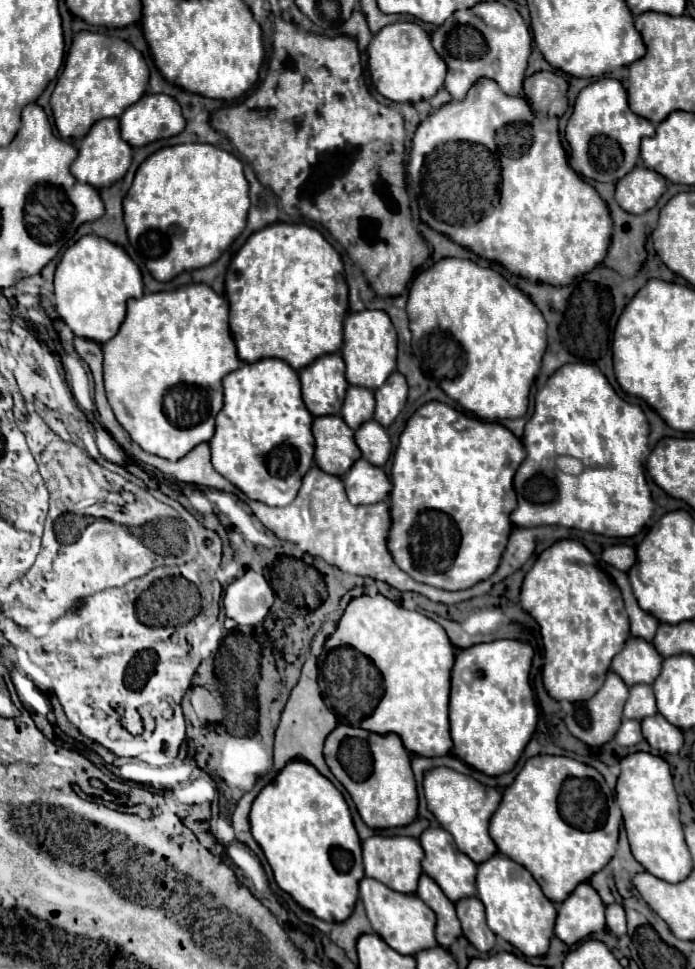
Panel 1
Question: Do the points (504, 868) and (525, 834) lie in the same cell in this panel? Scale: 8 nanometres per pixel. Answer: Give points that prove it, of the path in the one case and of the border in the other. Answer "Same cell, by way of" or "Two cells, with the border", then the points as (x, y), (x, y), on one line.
Two cells, with the border (497, 852), (506, 855), (506, 857), (520, 865), (524, 865), (538, 882), (538, 885), (540, 885), (544, 895), (558, 905)

